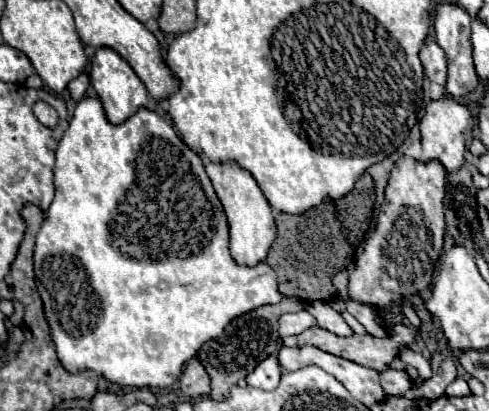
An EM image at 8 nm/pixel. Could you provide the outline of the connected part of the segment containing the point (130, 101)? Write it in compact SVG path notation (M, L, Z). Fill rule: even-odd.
M111 47L97 49L93 63L91 63L91 81L93 81L93 87L99 95L99 99L103 101L103 109L107 113L107 119L115 125L123 123L125 119L135 115L135 111L139 107L145 107L149 103L149 93L147 93L143 81L137 77L137 73L131 69L131 65Z

